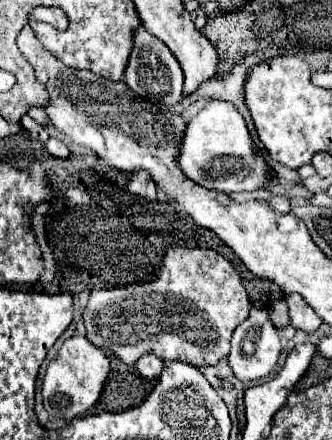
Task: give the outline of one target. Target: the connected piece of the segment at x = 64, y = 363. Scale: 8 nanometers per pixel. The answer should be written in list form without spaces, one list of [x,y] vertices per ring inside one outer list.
[[[86,336],[68,338],[62,344],[62,348],[58,350],[56,358],[48,364],[48,370],[46,370],[46,376],[42,382],[42,400],[44,400],[46,412],[50,416],[58,416],[64,420],[82,416],[100,398],[108,372],[110,372],[110,360]]]

